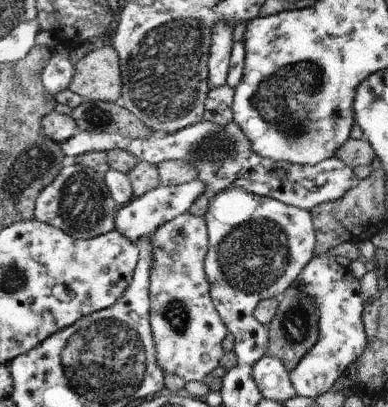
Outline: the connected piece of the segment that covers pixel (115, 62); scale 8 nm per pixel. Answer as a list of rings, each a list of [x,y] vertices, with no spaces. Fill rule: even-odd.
[[[106,45],[102,49],[88,53],[76,63],[73,81],[69,83],[68,89],[80,94],[84,101],[115,102],[121,96],[123,86],[121,75],[121,62],[117,50],[110,45]]]

